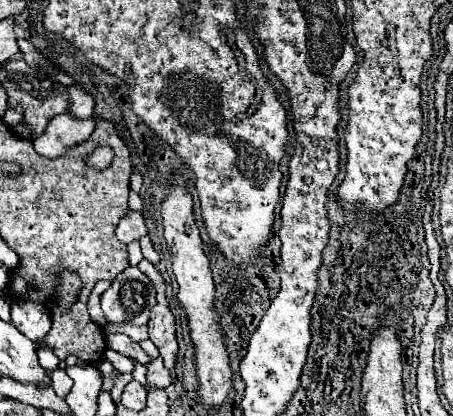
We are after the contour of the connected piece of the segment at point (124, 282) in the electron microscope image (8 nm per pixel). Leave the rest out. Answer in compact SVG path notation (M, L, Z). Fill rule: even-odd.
M127 267L113 285L103 293L101 307L105 311L107 323L133 323L133 325L145 325L149 319L149 311L155 305L155 289L149 277L143 277L143 273L137 267Z

